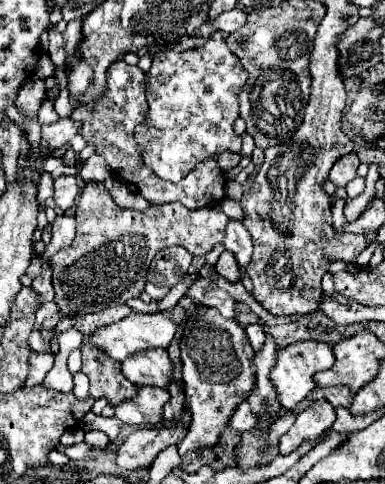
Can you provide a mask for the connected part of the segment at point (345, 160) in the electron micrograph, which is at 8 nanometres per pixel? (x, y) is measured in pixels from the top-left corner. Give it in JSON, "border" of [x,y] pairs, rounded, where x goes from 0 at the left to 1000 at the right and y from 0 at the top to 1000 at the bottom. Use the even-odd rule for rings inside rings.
{"border":[[[904,316],[899,324],[883,324],[883,329],[868,337],[868,345],[857,349],[852,374],[862,374],[873,386],[888,386],[888,390],[894,390],[894,386],[930,362],[930,357],[925,357],[930,341],[935,341],[935,333],[930,333],[925,316]]]}

